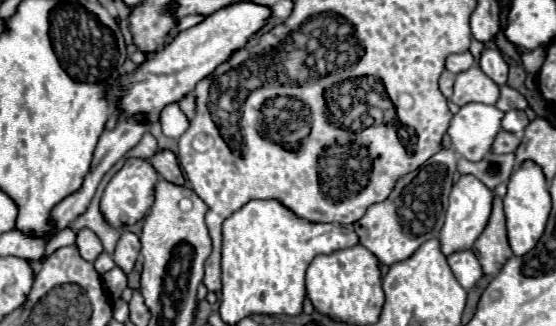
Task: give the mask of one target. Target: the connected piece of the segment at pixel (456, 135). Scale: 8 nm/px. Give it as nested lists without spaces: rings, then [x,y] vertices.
[[[465,104],[451,118],[449,136],[455,152],[471,162],[479,162],[493,144],[495,134],[501,130],[503,112],[491,104]]]

